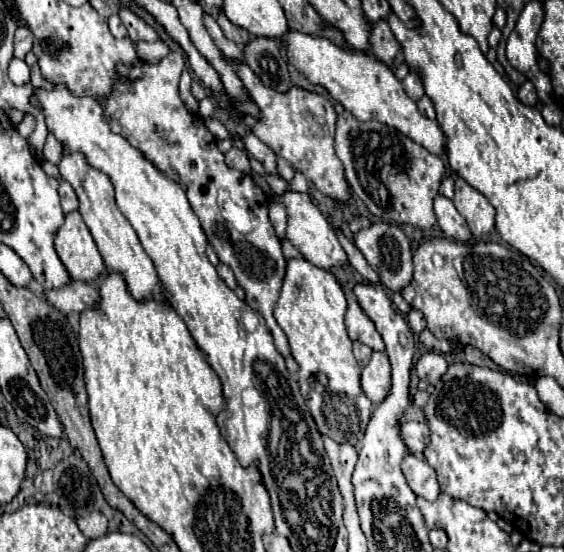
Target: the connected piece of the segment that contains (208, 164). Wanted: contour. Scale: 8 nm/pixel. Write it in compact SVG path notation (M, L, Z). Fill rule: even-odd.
M176 51L164 57L158 65L150 65L146 61L142 63L142 67L120 65L118 67L120 75L134 77L136 83L134 85L118 83L114 87L112 95L106 101L106 119L110 121L114 133L124 135L130 141L130 145L140 149L160 171L172 177L186 191L190 207L198 215L202 229L208 237L208 243L214 247L218 259L234 271L238 285L246 293L246 303L264 317L276 349L284 357L288 357L290 355L288 339L272 315L284 281L286 259L280 249L280 239L276 237L274 227L268 219L268 201L250 175L230 169L224 163L224 155L216 149L216 139L206 129L202 117L186 111L184 103L178 97L178 79L182 69L184 57ZM220 189L226 189L230 193L230 199L236 201L238 205L246 205L254 225L250 233L236 231L222 217L216 201Z

